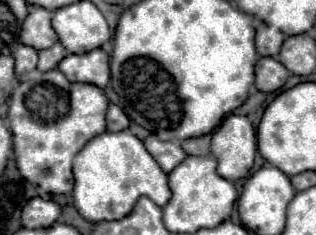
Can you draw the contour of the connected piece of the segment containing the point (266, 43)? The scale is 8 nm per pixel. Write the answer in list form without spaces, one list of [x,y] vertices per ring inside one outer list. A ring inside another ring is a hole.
[[[260,24],[256,28],[256,48],[260,56],[272,56],[276,58],[280,52],[280,46],[284,42],[284,34],[276,28],[270,28],[266,24]]]

